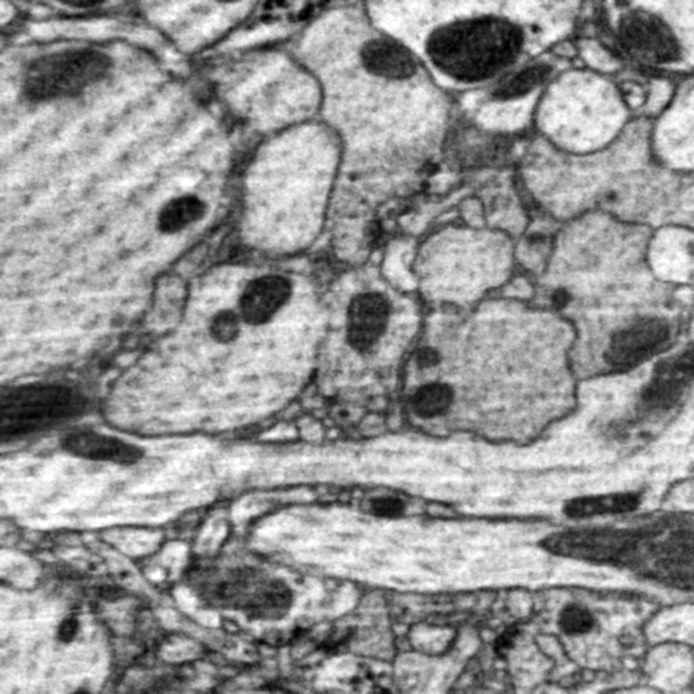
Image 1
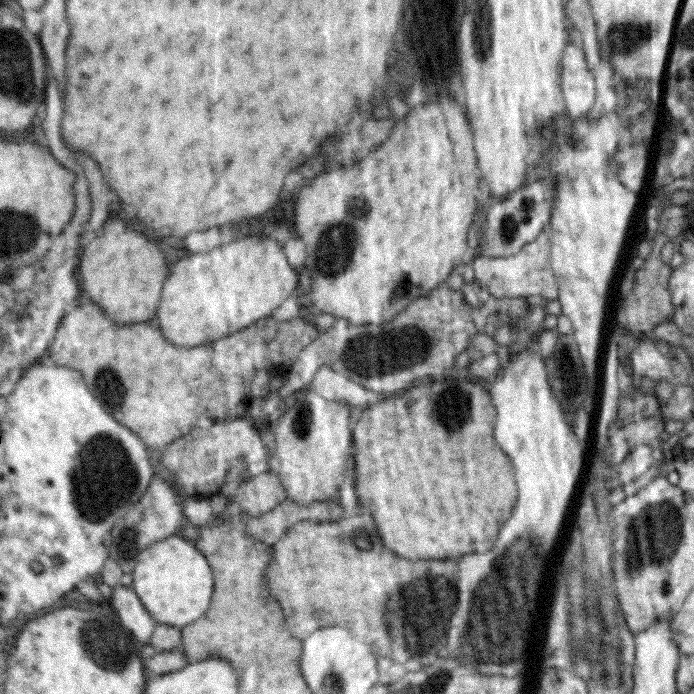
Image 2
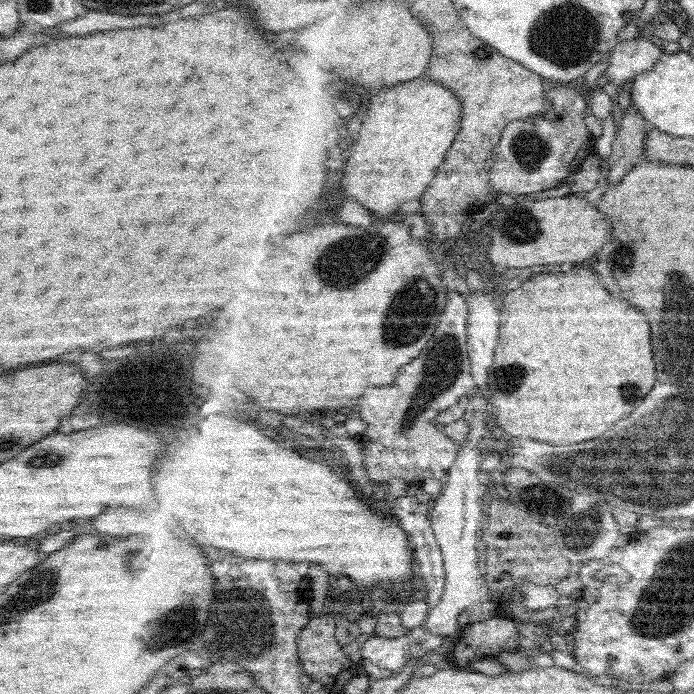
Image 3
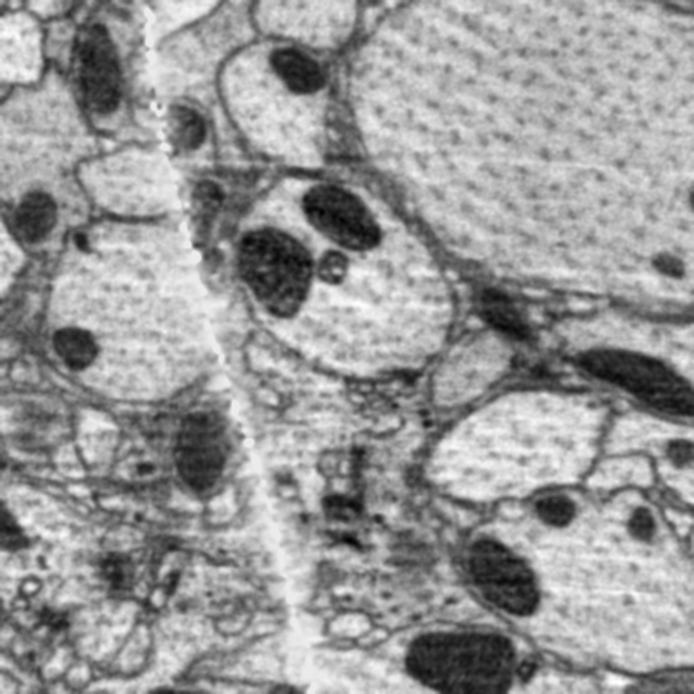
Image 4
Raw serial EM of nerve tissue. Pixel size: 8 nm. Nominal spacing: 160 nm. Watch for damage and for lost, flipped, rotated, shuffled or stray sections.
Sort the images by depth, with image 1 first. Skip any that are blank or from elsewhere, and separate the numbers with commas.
1, 2, 3, 4

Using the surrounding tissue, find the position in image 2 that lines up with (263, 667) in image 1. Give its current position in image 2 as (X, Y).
(681, 206)

